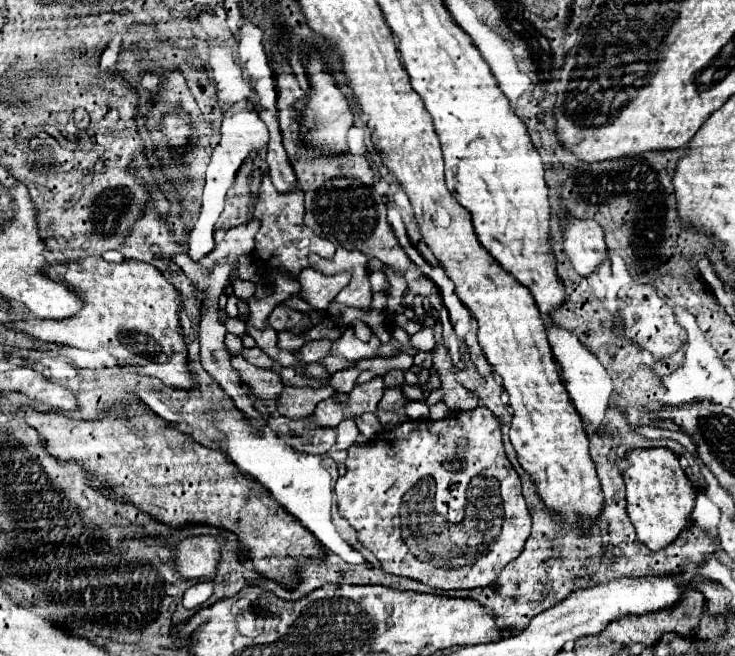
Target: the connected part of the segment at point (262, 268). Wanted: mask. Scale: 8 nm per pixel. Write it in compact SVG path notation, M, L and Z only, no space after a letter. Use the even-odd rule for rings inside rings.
M265 171L261 189L259 189L259 199L255 203L255 211L251 217L251 219L261 221L261 227L255 235L255 251L253 251L259 275L287 273L293 279L297 279L305 267L311 267L311 263L309 263L311 253L315 253L323 259L331 259L335 255L335 245L331 241L317 237L311 229L307 229L303 225L303 215L305 215L303 191L299 189L299 185L295 189L291 189L289 193L279 193L271 183L269 173Z

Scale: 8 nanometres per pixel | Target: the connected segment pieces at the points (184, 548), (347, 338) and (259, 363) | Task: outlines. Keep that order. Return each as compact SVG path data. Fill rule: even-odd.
M203 535L203 537L187 537L181 545L177 545L177 571L187 579L213 575L217 569L217 557L221 555L223 541L219 537Z
M349 327L339 341L333 341L331 355L341 355L349 361L359 361L361 357L371 357L373 351L379 347L379 339L373 335L369 343L363 343L361 339L355 337L353 329Z
M253 347L253 349L245 349L243 351L243 357L255 365L255 367L261 367L261 369L273 369L273 361L259 349L259 347Z

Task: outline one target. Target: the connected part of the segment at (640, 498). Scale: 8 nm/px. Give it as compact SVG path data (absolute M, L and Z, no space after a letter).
M669 449L633 451L627 455L627 463L629 467L623 473L627 485L627 513L635 525L639 541L651 551L659 551L691 527L697 487L689 481L679 459Z

